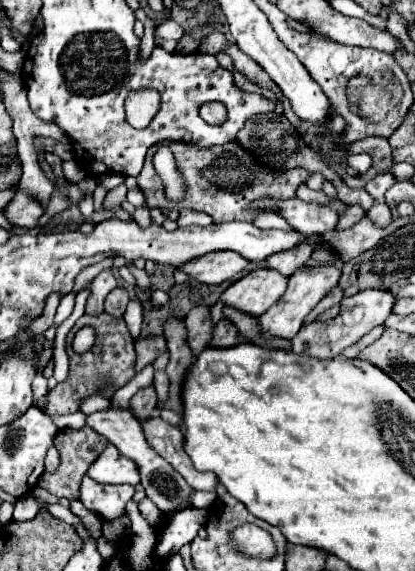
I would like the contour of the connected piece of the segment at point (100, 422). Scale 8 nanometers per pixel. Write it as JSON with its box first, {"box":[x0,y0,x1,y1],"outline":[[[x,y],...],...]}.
{"box":[85,406,193,512],"outline":[[[109,406],[103,412],[89,414],[85,422],[87,422],[89,428],[93,428],[101,436],[105,436],[111,444],[115,444],[119,448],[121,454],[125,454],[127,458],[131,458],[139,466],[141,484],[143,484],[147,496],[157,504],[159,510],[171,512],[171,510],[175,510],[175,506],[179,506],[185,498],[189,498],[193,494],[193,488],[187,486],[185,478],[179,472],[175,472],[169,462],[165,462],[163,458],[159,458],[159,454],[155,454],[151,450],[151,446],[147,446],[147,440],[143,438],[143,430],[141,430],[139,422],[135,420],[135,416],[129,410],[121,410],[121,408]]]}

